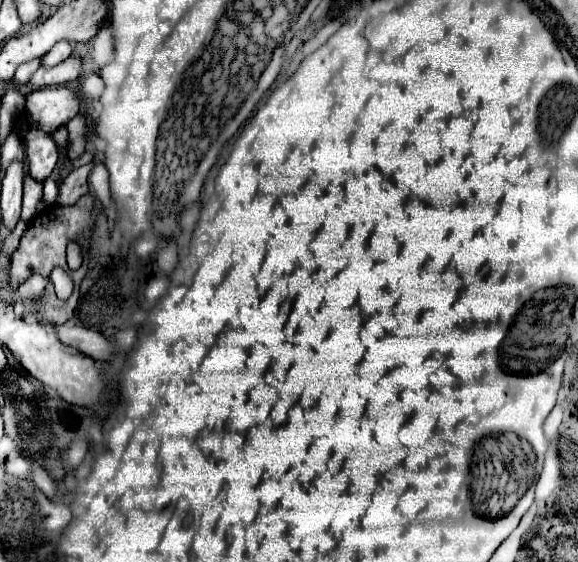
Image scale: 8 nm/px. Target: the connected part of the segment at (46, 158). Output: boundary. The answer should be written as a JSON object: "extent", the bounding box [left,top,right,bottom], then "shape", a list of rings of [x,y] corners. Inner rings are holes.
{"extent":[24,129,56,181],"shape":[[[28,129],[24,133],[24,139],[28,143],[28,165],[32,179],[44,181],[50,177],[50,173],[56,167],[56,143],[52,135],[46,135],[36,129]]]}

